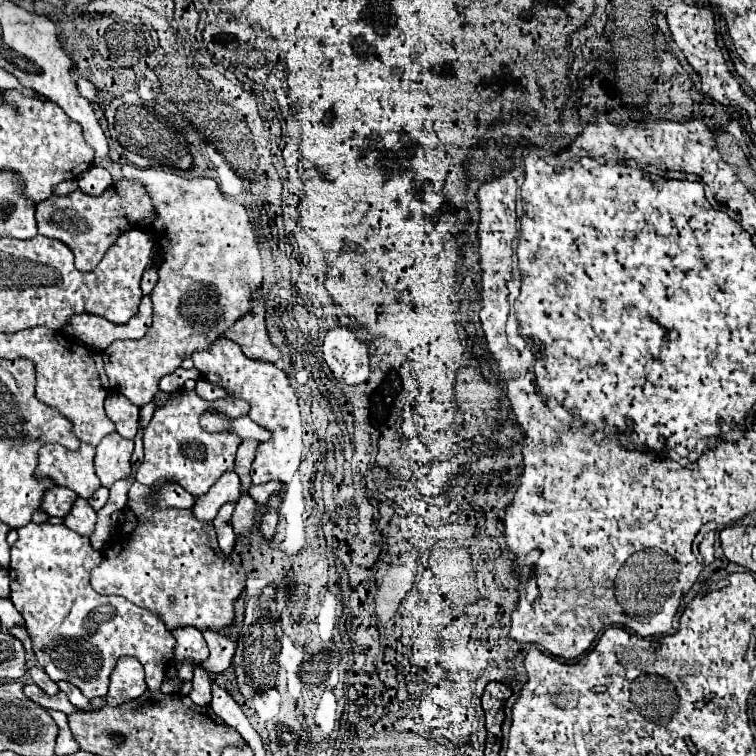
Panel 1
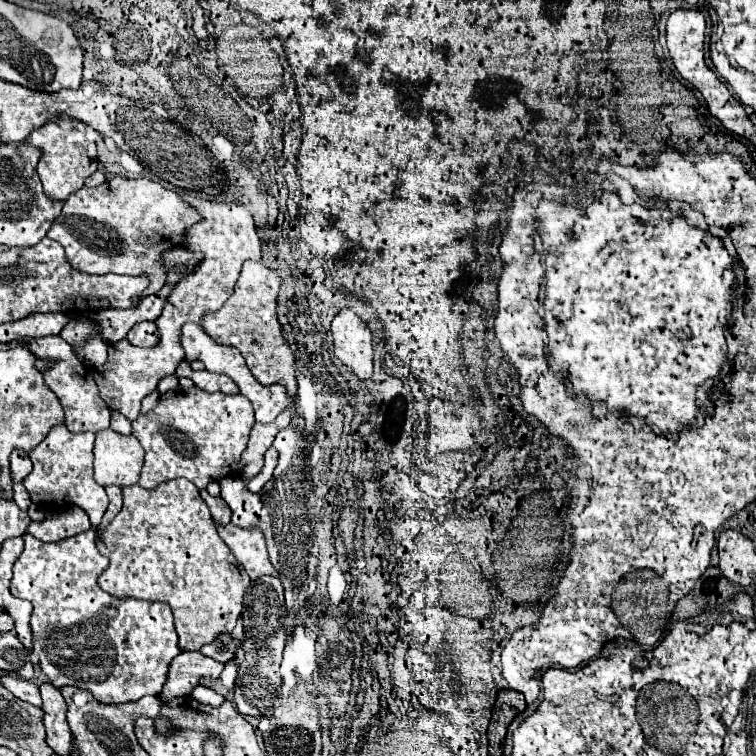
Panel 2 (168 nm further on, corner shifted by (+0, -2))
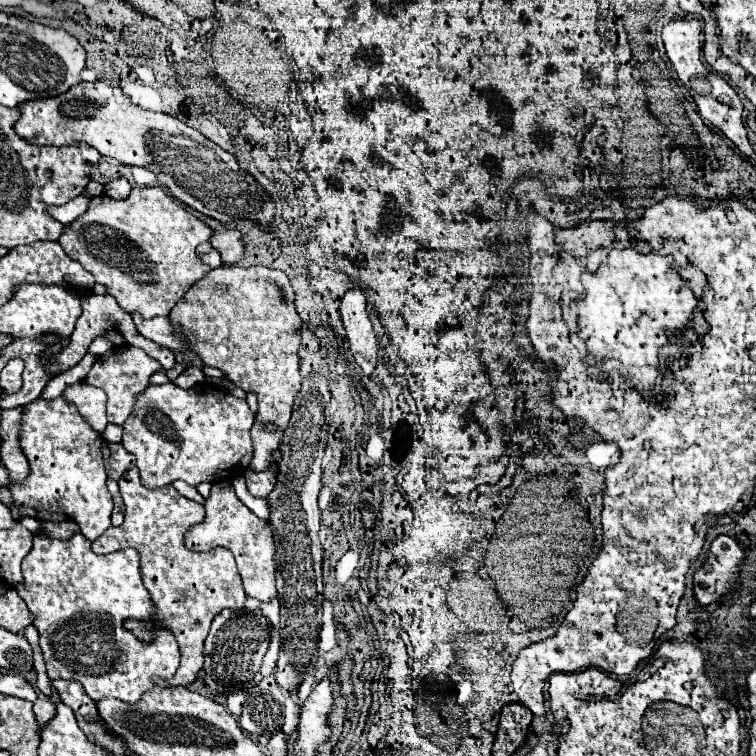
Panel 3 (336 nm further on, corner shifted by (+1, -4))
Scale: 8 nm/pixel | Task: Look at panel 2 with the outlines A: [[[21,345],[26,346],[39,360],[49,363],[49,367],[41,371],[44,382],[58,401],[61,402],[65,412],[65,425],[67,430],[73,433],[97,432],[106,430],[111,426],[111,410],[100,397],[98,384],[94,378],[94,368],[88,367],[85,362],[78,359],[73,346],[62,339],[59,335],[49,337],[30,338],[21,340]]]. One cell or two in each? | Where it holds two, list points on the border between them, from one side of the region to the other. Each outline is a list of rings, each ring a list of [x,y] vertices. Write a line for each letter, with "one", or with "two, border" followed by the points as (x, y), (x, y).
A: one

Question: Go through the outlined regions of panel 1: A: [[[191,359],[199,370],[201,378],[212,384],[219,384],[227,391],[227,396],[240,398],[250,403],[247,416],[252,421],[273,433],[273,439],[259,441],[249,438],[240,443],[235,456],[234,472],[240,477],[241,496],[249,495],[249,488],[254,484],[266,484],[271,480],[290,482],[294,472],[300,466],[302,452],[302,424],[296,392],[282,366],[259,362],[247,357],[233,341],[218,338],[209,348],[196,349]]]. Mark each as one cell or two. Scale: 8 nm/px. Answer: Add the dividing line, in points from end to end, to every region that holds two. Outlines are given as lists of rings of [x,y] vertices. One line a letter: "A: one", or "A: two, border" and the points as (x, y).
A: two, border (261, 441), (257, 445), (254, 459), (249, 469), (252, 482)

